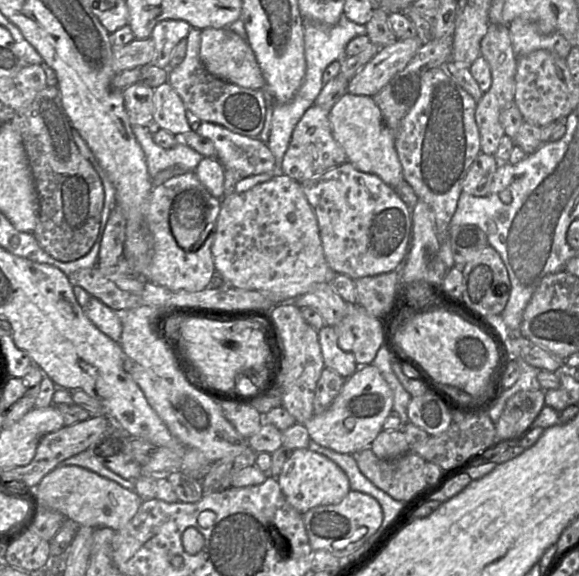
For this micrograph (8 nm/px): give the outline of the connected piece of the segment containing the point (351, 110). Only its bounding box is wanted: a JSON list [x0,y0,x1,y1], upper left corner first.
[329,92,404,188]

